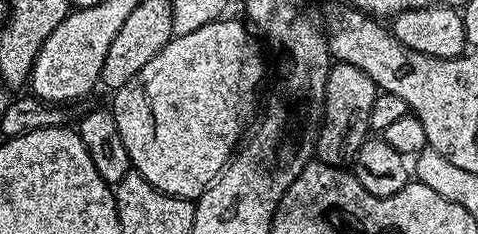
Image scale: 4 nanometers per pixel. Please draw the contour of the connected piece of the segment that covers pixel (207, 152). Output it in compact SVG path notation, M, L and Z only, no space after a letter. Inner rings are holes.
M229 19L199 26L199 30L191 34L174 36L131 82L112 93L111 111L119 125L123 146L127 146L130 165L147 178L151 186L185 200L196 201L202 196L229 163L234 145L250 127L249 119L257 108L257 87L265 76L265 60L260 46L249 37L250 29L244 23Z

